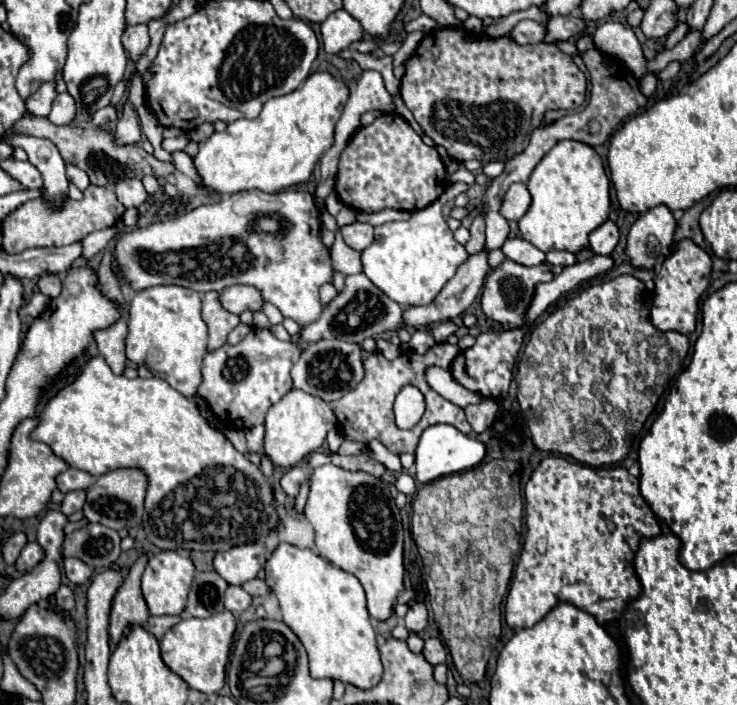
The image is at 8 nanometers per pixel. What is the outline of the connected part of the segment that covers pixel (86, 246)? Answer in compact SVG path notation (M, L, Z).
M119 218L113 226L109 228L103 228L103 230L97 230L93 234L89 234L87 238L83 238L83 256L85 258L93 258L95 254L99 254L101 250L105 250L105 246L123 230L123 220Z

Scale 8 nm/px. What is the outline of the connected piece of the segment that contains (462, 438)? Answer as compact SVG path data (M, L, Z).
M435 424L435 426L427 428L421 434L421 440L419 440L419 446L417 446L417 452L415 452L417 480L427 484L427 482L433 482L433 480L437 480L441 476L469 470L469 468L477 466L485 458L485 452L487 452L487 448L485 448L485 444L481 440L461 434L455 426Z

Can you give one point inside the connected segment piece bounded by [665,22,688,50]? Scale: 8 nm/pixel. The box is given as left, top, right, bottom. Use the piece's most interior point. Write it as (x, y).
(681, 29)

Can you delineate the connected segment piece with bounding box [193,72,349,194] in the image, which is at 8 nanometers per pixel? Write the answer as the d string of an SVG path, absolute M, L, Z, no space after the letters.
M315 72L297 90L267 100L261 114L255 120L239 118L227 124L223 132L215 132L207 142L199 144L199 154L193 160L199 176L203 178L203 184L207 184L207 188L219 194L235 194L253 188L273 194L283 188L307 182L313 174L317 160L327 148L331 148L335 140L335 124L341 118L347 98L349 98L349 88L343 80L337 80L329 72Z

